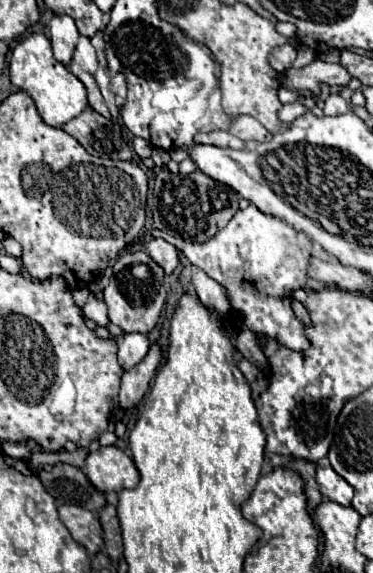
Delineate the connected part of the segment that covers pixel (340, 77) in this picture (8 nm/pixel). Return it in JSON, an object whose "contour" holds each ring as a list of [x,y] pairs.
{"contour":[[[315,59],[303,69],[287,69],[283,75],[283,85],[299,91],[319,91],[319,83],[345,87],[351,81],[351,75],[339,63],[325,63]]]}

